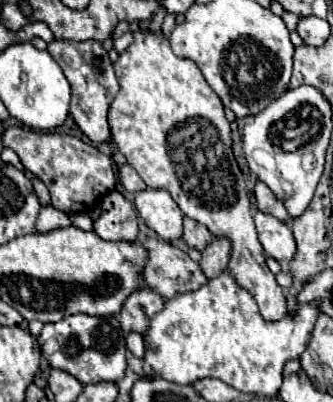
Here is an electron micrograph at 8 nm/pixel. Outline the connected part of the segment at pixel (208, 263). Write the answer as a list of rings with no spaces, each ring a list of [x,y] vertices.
[[[224,235],[214,237],[212,243],[208,243],[208,247],[202,251],[202,261],[200,261],[200,267],[206,273],[206,277],[212,279],[228,267],[230,251],[232,251],[232,243]]]

